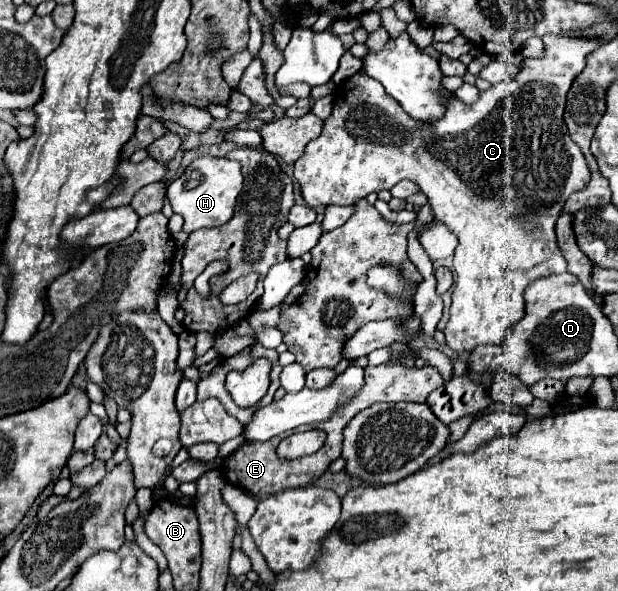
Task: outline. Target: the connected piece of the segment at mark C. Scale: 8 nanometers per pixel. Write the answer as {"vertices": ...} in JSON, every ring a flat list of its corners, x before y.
{"vertices":[[543,36,543,42,545,42,547,50,545,50,545,56,541,60,523,60,521,70,519,70,519,74,515,78,503,80,503,82,487,88,485,92,481,92,481,96,479,96,479,100,475,104,463,104,461,100,451,98,445,116,437,124,415,122,399,106,399,102,395,102,391,96,387,96,385,88,377,80,373,80,371,76,367,76,361,70,359,74,351,76,351,80,347,80,345,84,341,84,335,90,335,94,333,94,333,114,325,120,321,136,317,140,309,142,307,148,305,148,305,154,295,162,295,178,297,178,299,186,301,186,303,200,311,208,329,206,329,204,351,206,355,200,365,198,371,192,391,190,399,180,405,178,419,184,421,192,427,196,427,200,431,204,431,210,433,210,435,218,439,218,459,238,459,246,457,246,455,258,453,258,453,268,457,272,457,280,455,280,455,290,453,290,451,318,449,318,449,324,445,328,447,344,451,346,451,350,455,354,473,352,473,348,477,348,479,344,501,344,507,338,507,332,511,332,511,326,515,326,525,316,525,298,523,298,525,288,537,278,549,276,549,274,561,274,565,270,565,262,563,262,563,256,561,256,557,240,555,240,555,220,559,218,567,196,571,192,575,192,575,190,581,190,589,182,589,168,585,164,585,158,583,158,579,146,573,144,573,140,571,140,571,136,567,132,567,126,565,126,565,120,563,120,563,108,565,108,567,90,571,88,575,76,585,68,585,56,597,48,597,42,595,40,585,40,585,38,569,38,569,36]]}

